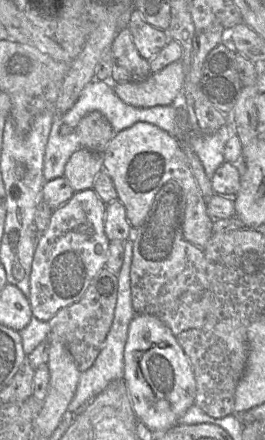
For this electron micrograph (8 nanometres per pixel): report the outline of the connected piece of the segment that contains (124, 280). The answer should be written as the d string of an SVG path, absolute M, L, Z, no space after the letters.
M130 238L124 242L124 261L118 273L118 297L113 323L94 364L81 373L75 395L68 406L68 412L73 412L74 417L79 415L88 403L100 394L112 381L123 378L124 376L124 349L128 338L130 322L136 315L132 305L130 280L132 259L133 241Z

